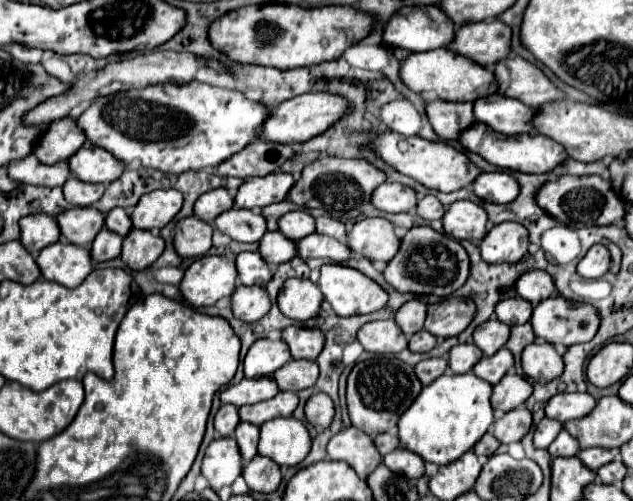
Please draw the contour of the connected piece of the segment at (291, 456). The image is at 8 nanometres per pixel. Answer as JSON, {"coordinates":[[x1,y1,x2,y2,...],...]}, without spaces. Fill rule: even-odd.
{"coordinates":[[276,418,260,426,258,454,274,458,280,466,300,464,312,446,306,426,296,418]]}

